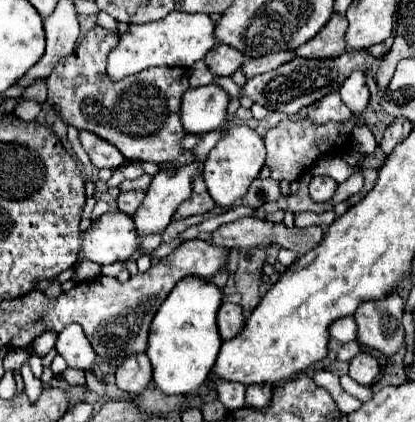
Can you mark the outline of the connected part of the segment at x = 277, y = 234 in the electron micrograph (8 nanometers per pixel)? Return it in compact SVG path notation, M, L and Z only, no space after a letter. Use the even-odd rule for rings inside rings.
M241 218L235 220L231 224L225 224L221 228L217 228L211 236L213 244L225 246L225 248L255 248L255 246L275 246L275 248L287 248L291 252L295 252L297 256L305 256L307 252L311 252L323 238L323 228L321 226L311 226L311 228L303 228L299 230L297 226L287 228L283 222L271 222L271 220L261 220L261 218Z

